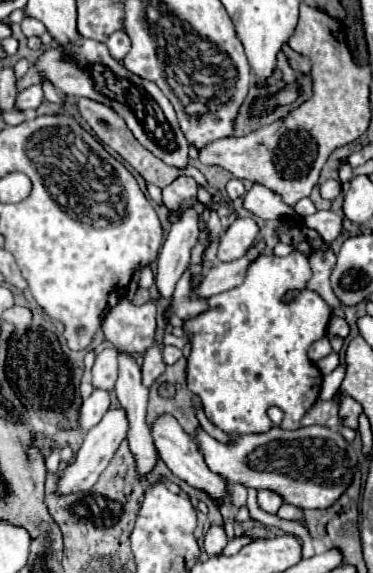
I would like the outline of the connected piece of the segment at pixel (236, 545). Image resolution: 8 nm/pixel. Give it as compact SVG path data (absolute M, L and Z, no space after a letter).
M241 536L241 538L233 538L233 540L229 540L229 544L223 548L221 554L225 554L225 556L233 556L233 554L237 554L247 542L251 542L251 540L245 538L245 536Z

